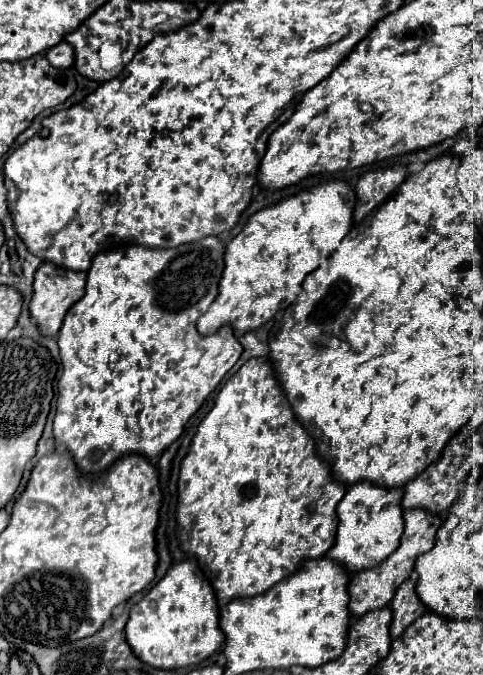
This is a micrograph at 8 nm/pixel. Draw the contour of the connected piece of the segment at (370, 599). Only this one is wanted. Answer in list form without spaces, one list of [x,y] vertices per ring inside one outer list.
[[[405,511],[405,533],[401,537],[401,545],[395,553],[391,553],[383,563],[379,563],[373,569],[365,569],[353,575],[351,583],[349,583],[349,609],[355,617],[365,615],[371,609],[381,609],[385,605],[389,605],[389,601],[393,599],[397,587],[411,575],[413,567],[415,567],[415,559],[423,553],[427,553],[433,543],[435,543],[435,533],[441,527],[443,519],[441,515],[427,515],[427,511]]]

